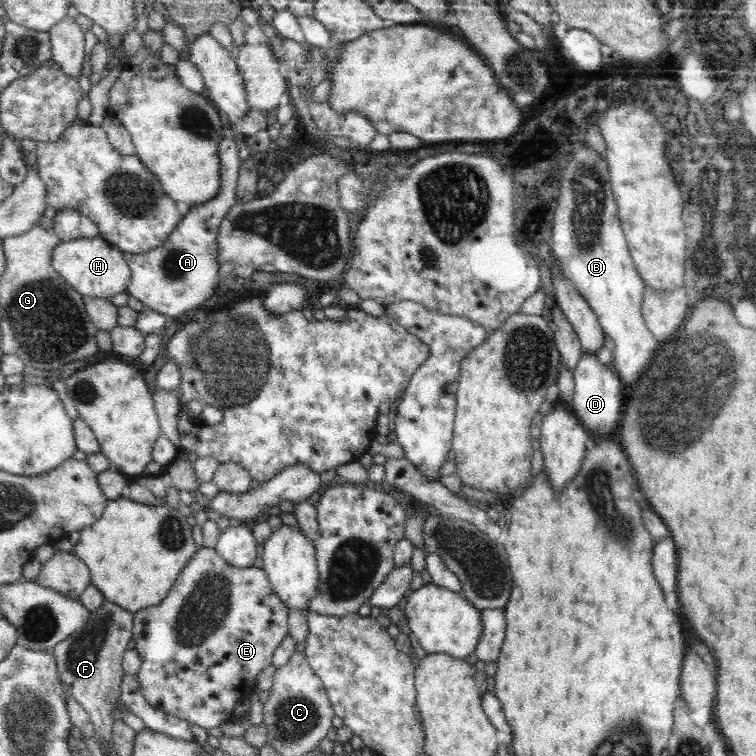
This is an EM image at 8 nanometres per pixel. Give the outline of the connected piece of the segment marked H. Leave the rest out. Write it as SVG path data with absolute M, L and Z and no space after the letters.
M101 236L61 241L54 250L52 265L77 292L84 296L110 299L115 294L127 292L132 281L132 267L129 266L123 251Z

